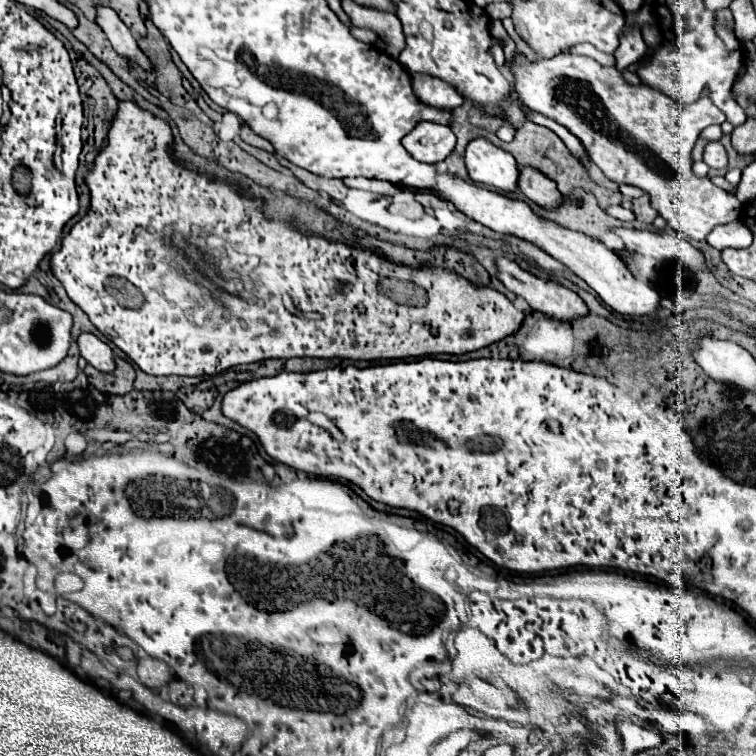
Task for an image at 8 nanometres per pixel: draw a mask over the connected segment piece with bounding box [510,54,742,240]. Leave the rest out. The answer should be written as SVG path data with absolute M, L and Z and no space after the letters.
M560 54L550 60L528 62L522 56L516 56L514 66L510 68L514 76L514 88L524 106L534 112L540 112L564 128L568 128L586 148L588 158L616 184L630 184L646 194L650 194L652 206L660 216L672 226L682 238L704 240L714 226L728 224L736 220L742 212L742 204L734 194L724 192L710 178L698 178L692 172L692 148L706 126L722 124L726 114L718 110L706 96L694 104L688 104L684 110L678 110L678 104L666 94L650 88L650 86L632 86L624 82L617 68L604 68L596 60L576 54Z

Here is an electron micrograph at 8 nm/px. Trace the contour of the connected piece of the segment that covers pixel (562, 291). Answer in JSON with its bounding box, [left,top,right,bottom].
[496,256,588,320]

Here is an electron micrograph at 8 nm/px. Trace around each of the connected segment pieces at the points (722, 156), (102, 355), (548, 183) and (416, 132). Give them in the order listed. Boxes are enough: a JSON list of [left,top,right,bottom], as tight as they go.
[[704,142,726,168],[76,334,114,372],[518,166,562,208],[402,122,456,164]]

